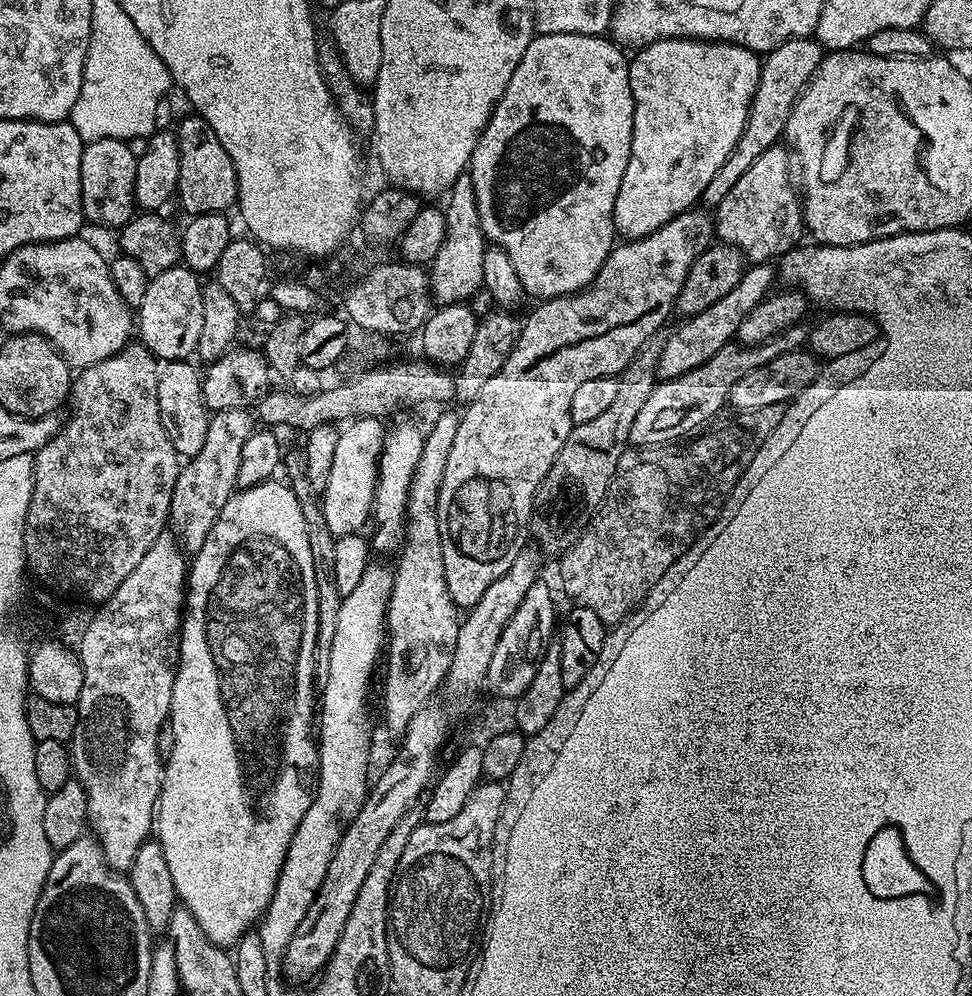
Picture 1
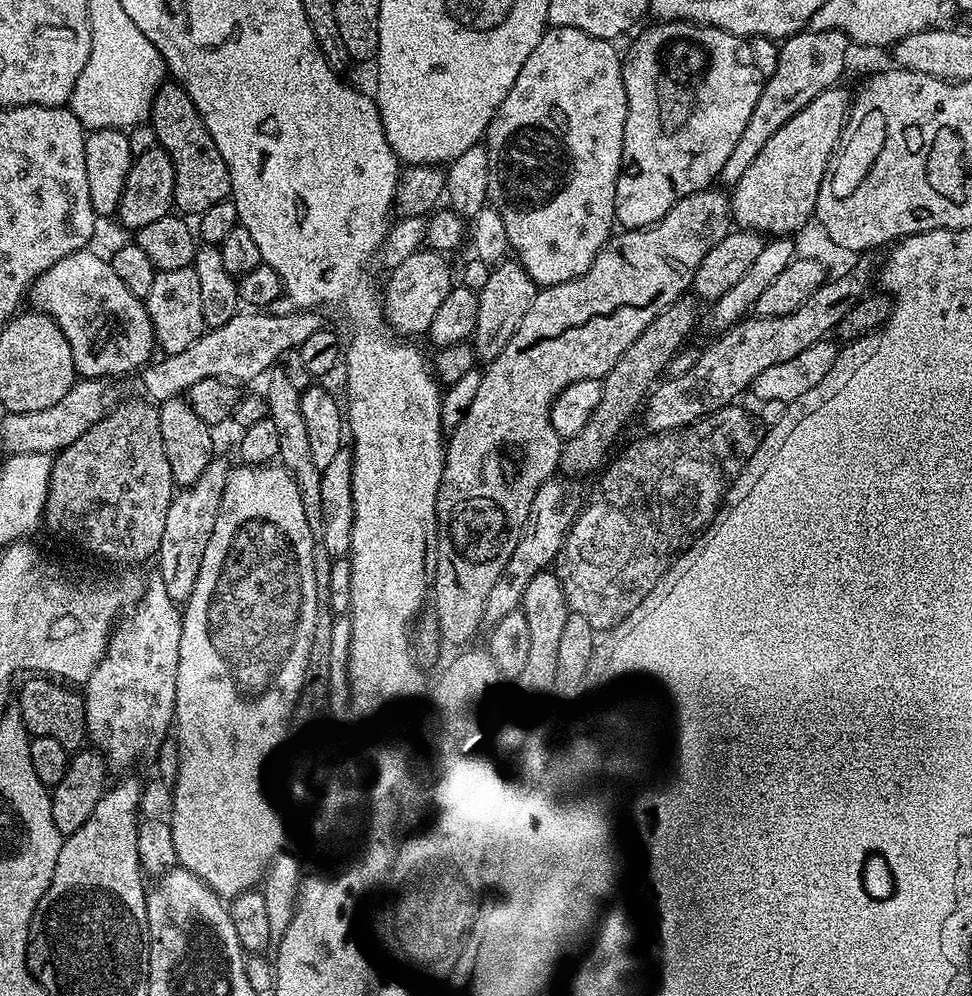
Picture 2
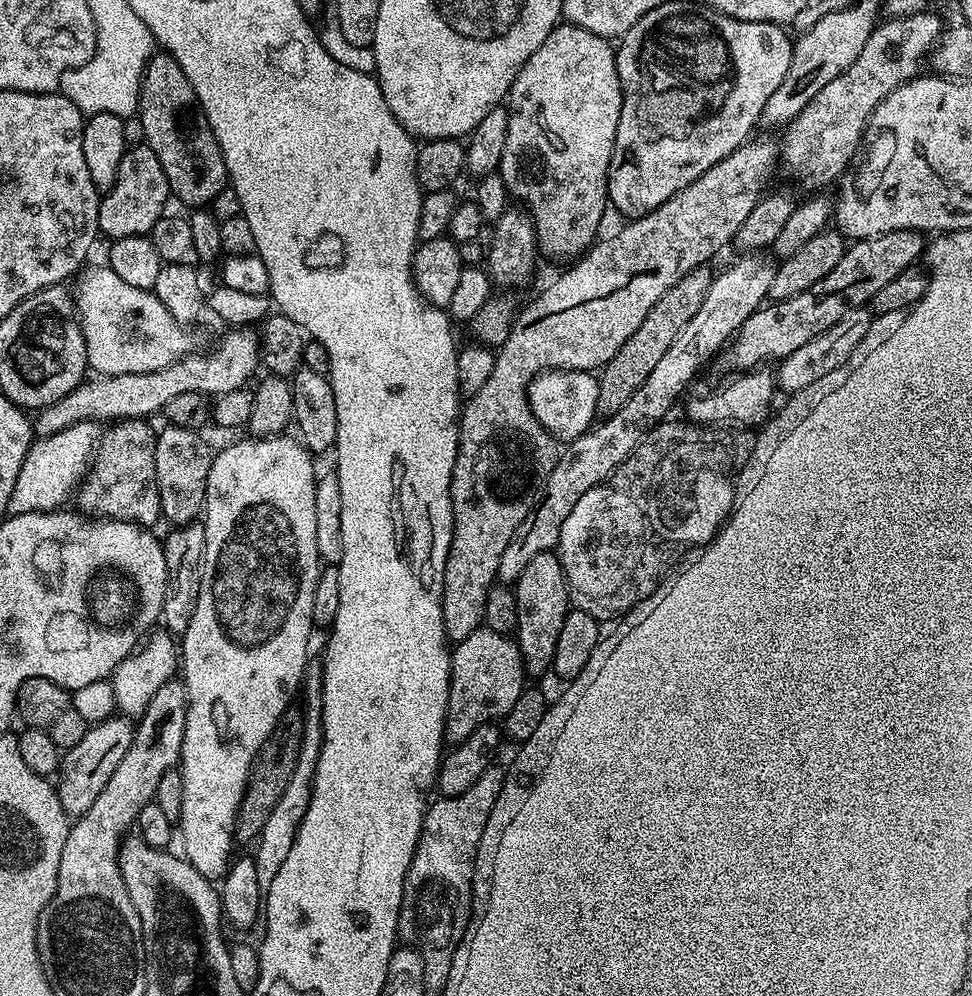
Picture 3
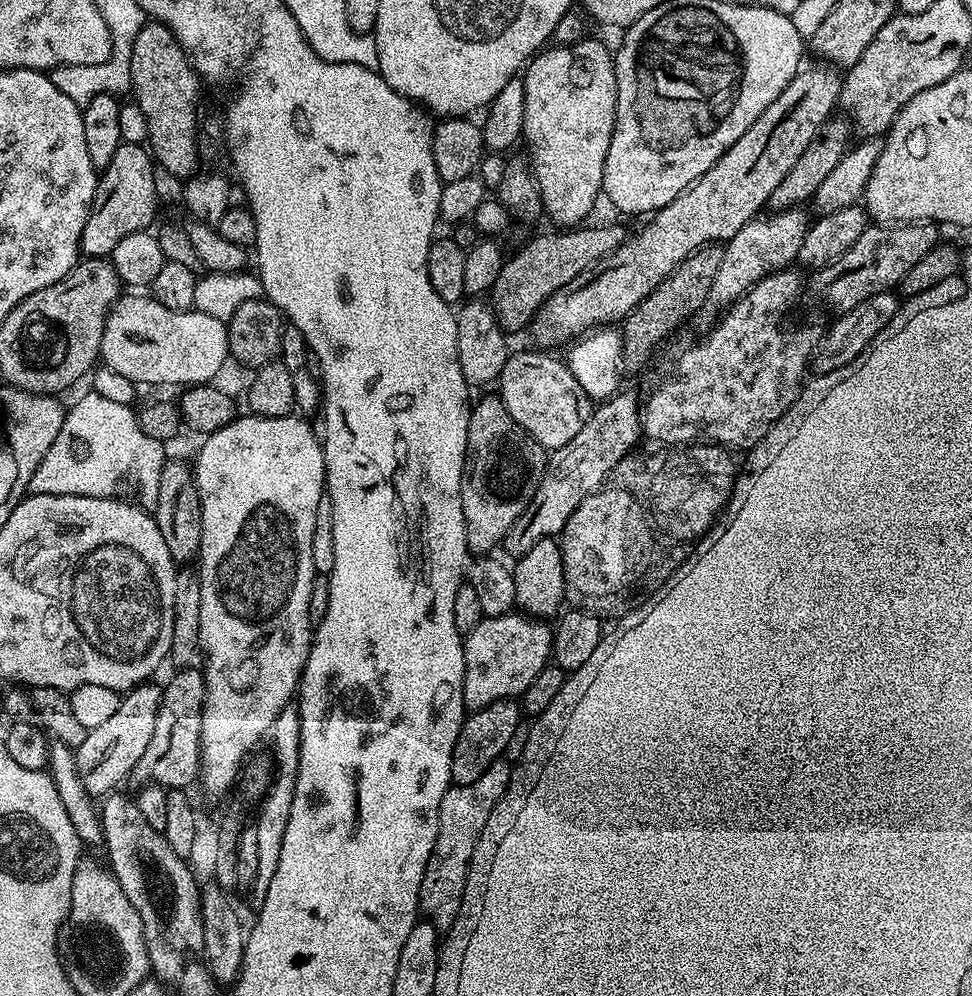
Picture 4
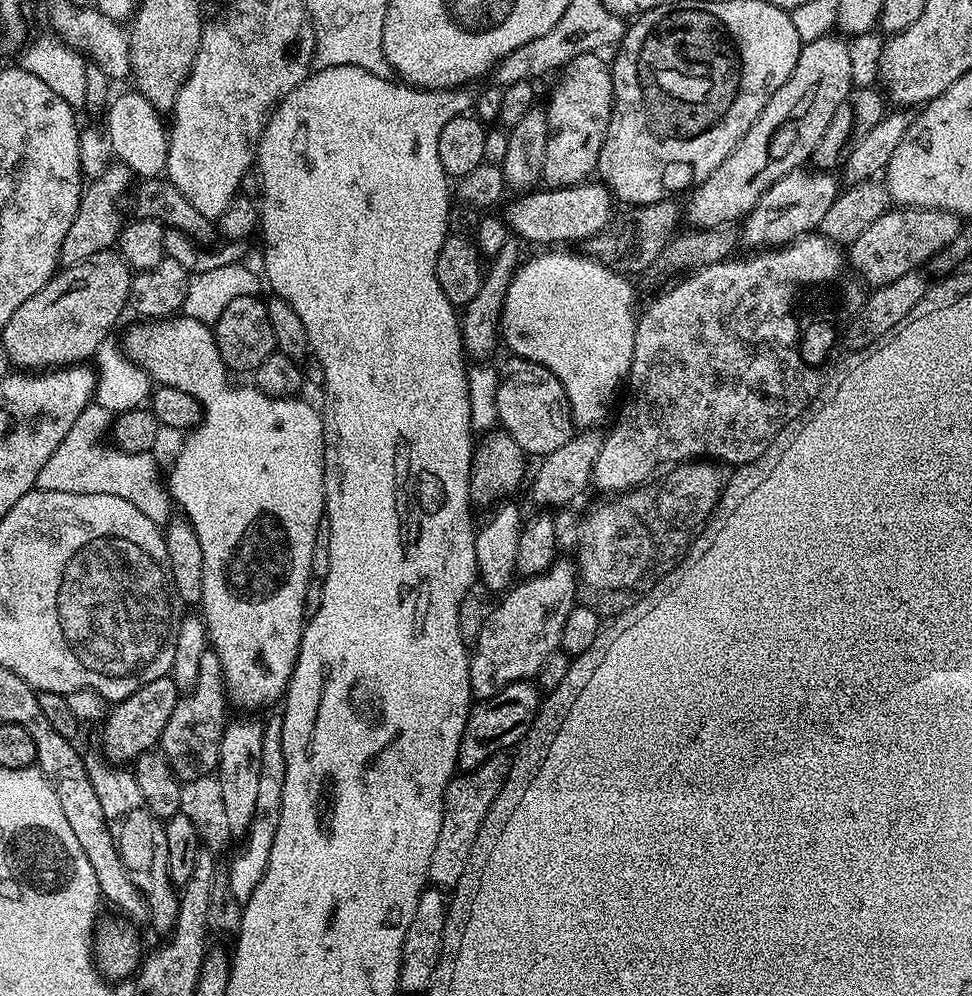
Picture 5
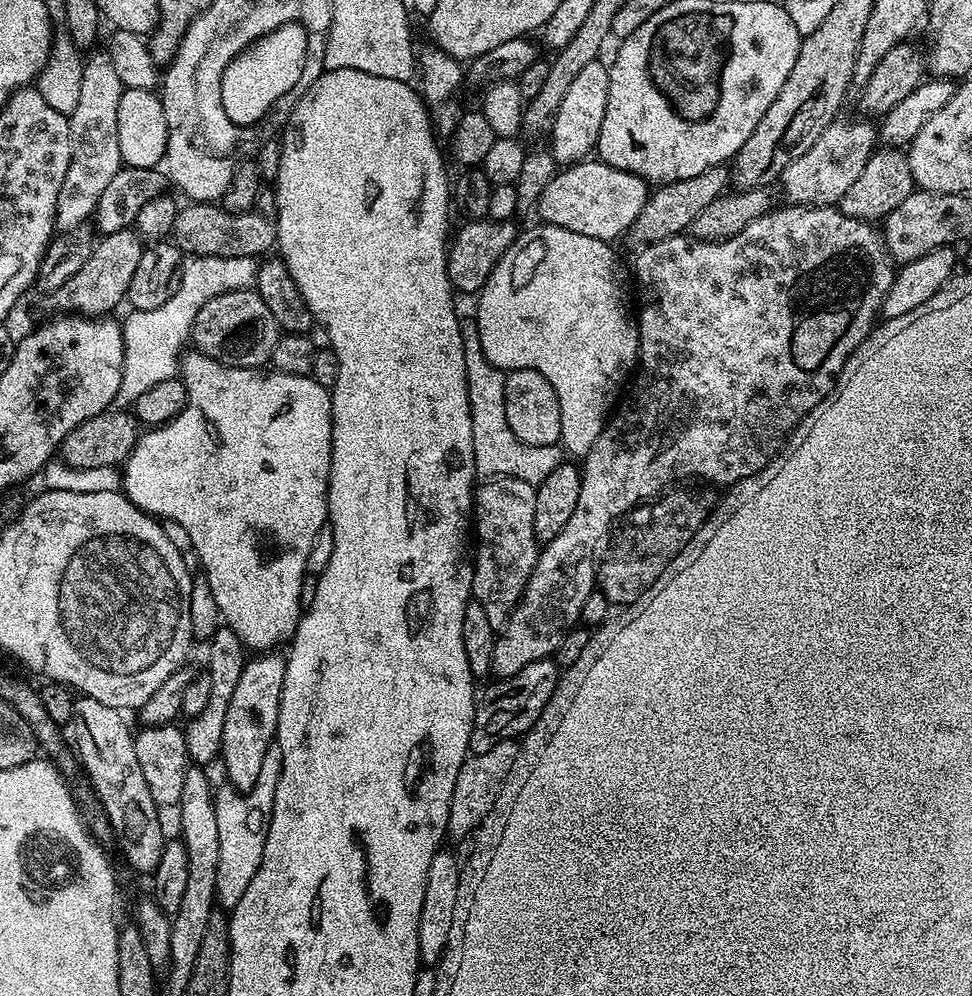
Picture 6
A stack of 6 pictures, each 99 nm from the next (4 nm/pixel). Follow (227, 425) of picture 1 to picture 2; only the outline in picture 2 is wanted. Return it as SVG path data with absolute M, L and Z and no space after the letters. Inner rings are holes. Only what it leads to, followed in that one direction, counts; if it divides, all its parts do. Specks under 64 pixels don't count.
M212 459L206 470L202 470L198 482L181 487L172 497L170 510L166 510L166 530L162 530L162 542L155 559L160 560L158 575L162 578L162 586L166 586L166 594L170 594L177 606L183 605L190 594L194 594L194 582L198 582L206 542L210 542L210 534L214 534L214 522L218 518L229 471L230 464L226 461Z

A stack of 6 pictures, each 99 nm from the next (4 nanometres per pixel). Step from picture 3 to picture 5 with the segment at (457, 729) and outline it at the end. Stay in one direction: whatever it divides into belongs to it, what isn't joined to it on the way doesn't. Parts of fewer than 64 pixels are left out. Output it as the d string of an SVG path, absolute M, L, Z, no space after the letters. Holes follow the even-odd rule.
M557 562L547 572L519 582L513 583L503 593L504 601L485 615L482 634L471 649L468 669L472 694L477 701L488 700L498 694L498 690L520 680L536 678L543 663L561 647L566 618L578 604L578 568L575 563Z

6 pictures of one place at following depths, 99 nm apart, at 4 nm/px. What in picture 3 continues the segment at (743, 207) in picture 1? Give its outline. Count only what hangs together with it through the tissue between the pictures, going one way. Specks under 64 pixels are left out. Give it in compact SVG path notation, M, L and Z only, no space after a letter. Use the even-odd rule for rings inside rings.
M931 10L886 20L877 23L870 38L866 38L866 46L862 46L862 54L854 58L854 66L834 78L834 82L822 86L783 129L784 144L782 140L779 159L784 159L785 170L794 179L804 180L805 186L812 188L808 190L827 189L824 188L827 184L834 183L847 170L848 163L850 168L861 151L866 129L880 101L907 80L921 75L923 68L920 67L926 64L942 35L940 20Z

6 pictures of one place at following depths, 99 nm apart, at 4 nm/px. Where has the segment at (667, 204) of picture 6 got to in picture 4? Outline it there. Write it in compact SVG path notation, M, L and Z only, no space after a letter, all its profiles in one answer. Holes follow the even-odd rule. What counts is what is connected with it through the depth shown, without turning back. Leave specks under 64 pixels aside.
M620 224L588 227L572 226L567 230L544 232L534 237L525 248L518 249L513 256L511 253L505 259L502 274L498 274L498 282L494 282L490 293L490 303L505 333L513 334L523 328L525 331L531 325L532 317L558 289L566 287L572 280L577 280L601 264L626 239L626 231Z

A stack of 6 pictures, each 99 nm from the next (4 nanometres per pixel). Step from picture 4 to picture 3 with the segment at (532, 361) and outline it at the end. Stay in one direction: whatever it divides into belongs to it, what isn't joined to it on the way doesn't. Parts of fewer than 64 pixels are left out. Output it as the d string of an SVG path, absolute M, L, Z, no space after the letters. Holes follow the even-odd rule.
M545 370L528 383L528 408L558 442L577 440L597 419L599 379L592 372Z

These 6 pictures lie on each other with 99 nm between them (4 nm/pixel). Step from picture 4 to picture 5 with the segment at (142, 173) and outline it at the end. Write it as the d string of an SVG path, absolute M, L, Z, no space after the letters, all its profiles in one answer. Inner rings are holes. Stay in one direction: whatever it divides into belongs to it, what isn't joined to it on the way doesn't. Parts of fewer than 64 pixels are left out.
M112 162L102 175L95 177L89 184L92 185L83 189L78 214L66 234L65 241L62 242L60 264L64 266L80 264L94 254L107 252L119 241L122 227L120 199L129 195L134 184L134 174L125 164Z

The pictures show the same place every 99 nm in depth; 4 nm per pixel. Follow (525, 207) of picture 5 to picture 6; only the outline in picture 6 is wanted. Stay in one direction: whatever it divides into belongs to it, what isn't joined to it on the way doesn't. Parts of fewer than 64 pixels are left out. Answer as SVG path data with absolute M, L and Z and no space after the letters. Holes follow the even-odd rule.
M585 158L578 164L561 167L550 178L535 203L539 219L546 224L562 226L562 230L574 230L574 234L586 234L586 238L598 238L616 242L642 214L650 195L650 185L641 176L618 170L599 158Z

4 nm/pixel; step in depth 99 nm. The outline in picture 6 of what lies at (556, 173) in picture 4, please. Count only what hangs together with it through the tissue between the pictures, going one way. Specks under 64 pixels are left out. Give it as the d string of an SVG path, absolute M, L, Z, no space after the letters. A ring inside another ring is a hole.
M600 60L586 65L574 78L570 90L566 90L566 98L562 98L562 106L558 106L556 121L550 133L550 149L557 165L578 164L595 149L596 139L602 130L602 118L606 114L606 98L608 97L608 69Z

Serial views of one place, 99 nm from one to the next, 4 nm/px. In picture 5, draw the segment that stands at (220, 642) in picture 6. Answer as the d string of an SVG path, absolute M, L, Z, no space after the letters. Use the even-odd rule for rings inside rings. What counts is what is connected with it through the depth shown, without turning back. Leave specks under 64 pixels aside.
M215 650L202 654L202 667L198 670L198 684L194 691L181 695L180 700L174 706L174 714L170 714L170 722L166 722L166 730L160 736L159 751L170 762L170 766L181 781L190 781L202 778L203 775L215 773L220 767L220 747L222 746L222 734L226 717L224 711L230 708L228 688L224 685L224 666Z

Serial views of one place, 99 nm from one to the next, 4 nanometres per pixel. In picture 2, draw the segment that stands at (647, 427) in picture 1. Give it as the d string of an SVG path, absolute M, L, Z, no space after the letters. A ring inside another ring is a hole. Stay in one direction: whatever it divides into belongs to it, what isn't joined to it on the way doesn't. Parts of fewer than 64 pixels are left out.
M860 264L853 272L848 272L837 280L829 279L821 288L814 290L812 297L802 302L802 306L798 306L794 314L752 314L739 320L731 328L719 333L715 337L717 340L704 353L701 351L697 355L693 368L669 375L653 387L642 408L644 424L648 427L645 429L652 434L672 432L675 428L684 428L687 424L739 401L736 399L751 389L754 378L758 378L762 370L802 354L802 350L814 346L814 342L835 333L847 312L865 297L869 291L867 288L868 268Z

